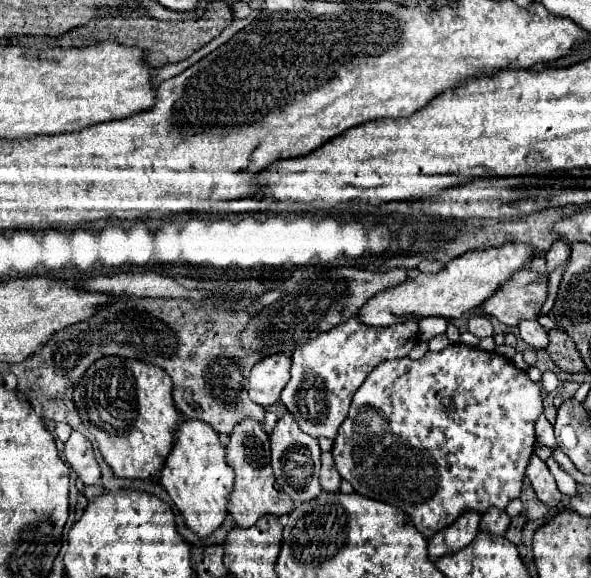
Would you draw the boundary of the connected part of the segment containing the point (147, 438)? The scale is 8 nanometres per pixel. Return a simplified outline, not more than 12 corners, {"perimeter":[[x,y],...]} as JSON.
{"perimeter":[[95,361],[73,391],[115,477],[155,479],[175,445],[171,379]]}

